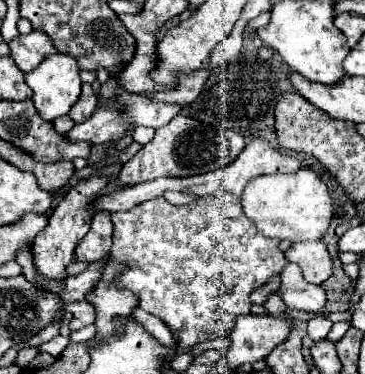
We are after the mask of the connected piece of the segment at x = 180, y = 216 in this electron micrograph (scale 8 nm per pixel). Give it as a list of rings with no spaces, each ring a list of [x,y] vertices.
[[[215,193],[213,197],[203,197],[199,201],[193,201],[189,205],[179,205],[179,207],[167,203],[163,197],[157,197],[157,199],[151,199],[151,201],[145,201],[145,203],[137,205],[137,207],[133,207],[131,211],[113,213],[111,219],[113,219],[113,225],[115,225],[111,255],[113,255],[113,259],[131,263],[131,269],[127,269],[117,279],[117,285],[119,287],[123,285],[125,289],[131,289],[133,293],[137,293],[139,295],[139,307],[149,311],[151,315],[159,317],[175,333],[175,337],[177,337],[177,353],[189,353],[197,343],[203,343],[203,341],[209,341],[209,339],[217,339],[217,337],[227,337],[231,333],[231,329],[235,327],[237,315],[249,315],[249,309],[251,309],[249,293],[255,291],[257,287],[265,285],[271,277],[281,275],[283,267],[287,265],[285,255],[279,251],[279,241],[269,241],[267,237],[257,233],[257,229],[253,229],[253,223],[241,213],[241,201],[237,197],[233,197],[231,193]]]

